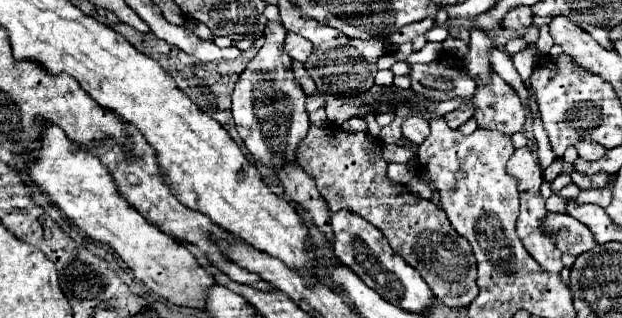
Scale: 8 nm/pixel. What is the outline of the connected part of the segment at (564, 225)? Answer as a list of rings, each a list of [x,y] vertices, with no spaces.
[[[548,214],[544,226],[546,230],[552,232],[552,238],[556,240],[560,252],[580,256],[582,252],[588,252],[596,244],[592,232],[582,222],[568,214]]]

